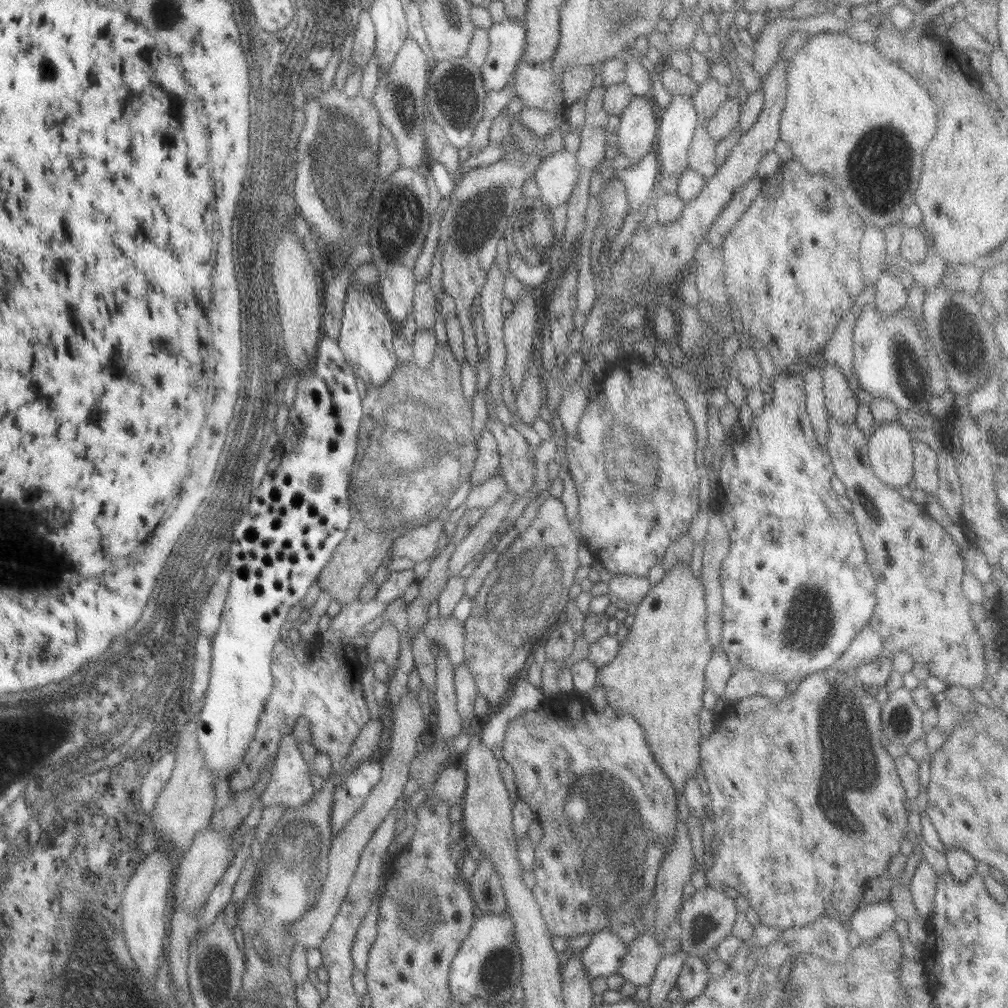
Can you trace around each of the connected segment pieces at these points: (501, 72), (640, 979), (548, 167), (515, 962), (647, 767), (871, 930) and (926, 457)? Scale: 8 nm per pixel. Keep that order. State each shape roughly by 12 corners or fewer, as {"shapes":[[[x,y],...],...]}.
{"shapes":[[[523,21],[486,31],[479,69],[485,93],[509,82],[526,44]],[[640,932],[627,945],[616,974],[647,987],[663,949]],[[563,148],[540,159],[533,174],[546,210],[567,202],[575,153]],[[507,913],[476,914],[448,971],[452,1001],[504,1006],[520,959]],[[572,692],[500,747],[550,936],[638,925],[675,837],[643,729]],[[888,902],[859,905],[848,920],[855,942],[892,928]],[[911,437],[912,480],[934,495],[938,486],[936,452]]]}

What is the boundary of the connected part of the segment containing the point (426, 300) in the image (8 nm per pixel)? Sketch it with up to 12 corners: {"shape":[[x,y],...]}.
{"shape":[[427,277],[415,283],[415,331],[433,329],[435,298]]}

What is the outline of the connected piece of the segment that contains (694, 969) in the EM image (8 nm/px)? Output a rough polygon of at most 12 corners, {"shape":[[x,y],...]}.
{"shape":[[685,955],[676,979],[681,1000],[702,993],[710,974],[705,961]]}

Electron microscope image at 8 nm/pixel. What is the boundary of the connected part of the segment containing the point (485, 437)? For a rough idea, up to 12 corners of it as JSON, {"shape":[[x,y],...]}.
{"shape":[[487,428],[476,441],[468,483],[475,487],[498,472],[495,438]]}

